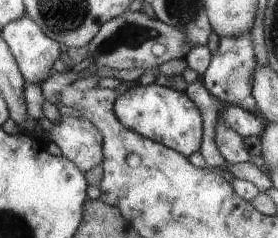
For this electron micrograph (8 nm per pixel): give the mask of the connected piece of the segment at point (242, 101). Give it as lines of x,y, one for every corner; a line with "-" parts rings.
250,31
241,35
220,37
218,48
210,54
208,68
200,76
200,81
208,90
209,94
218,104
236,105
244,107
260,115
257,110
257,101
253,97
253,82
255,78
256,59
254,57
254,40

